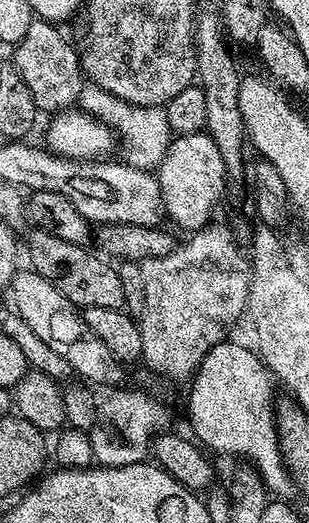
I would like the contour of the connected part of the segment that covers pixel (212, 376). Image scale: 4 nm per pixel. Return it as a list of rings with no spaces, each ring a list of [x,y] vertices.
[[[226,340],[215,344],[215,348],[211,348],[207,356],[203,356],[197,373],[188,383],[188,386],[190,385],[189,426],[193,429],[192,437],[206,451],[214,450],[217,454],[234,454],[235,457],[241,458],[237,460],[244,460],[261,475],[266,491],[273,493],[274,490],[277,493],[274,495],[285,496],[283,494],[291,490],[291,479],[288,470],[285,469],[285,462],[281,459],[281,449],[277,443],[277,425],[273,419],[275,382],[265,363],[261,361],[260,354],[254,352],[250,347],[249,350],[237,342]]]

